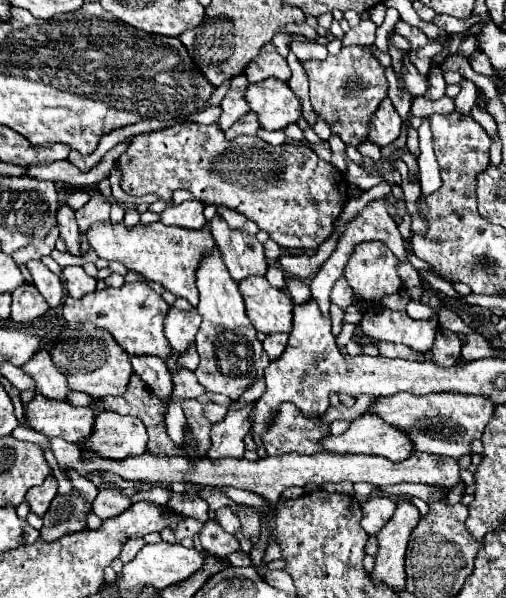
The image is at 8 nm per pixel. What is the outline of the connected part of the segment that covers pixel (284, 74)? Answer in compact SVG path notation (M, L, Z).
M261 53L257 55L245 69L245 77L249 83L259 83L267 77L275 77L281 81L289 81L291 69L287 61L277 53Z

